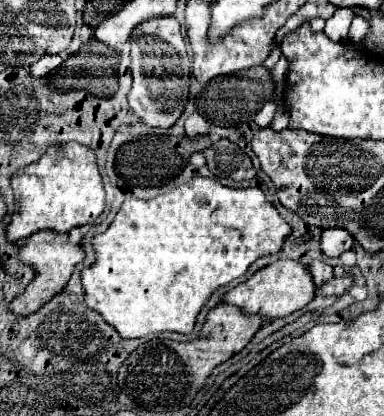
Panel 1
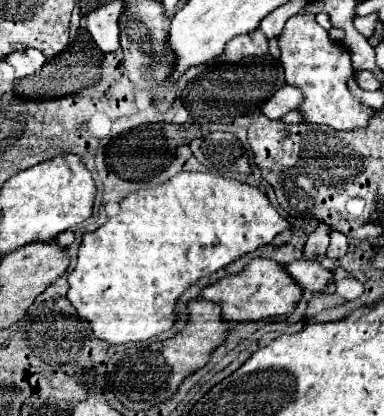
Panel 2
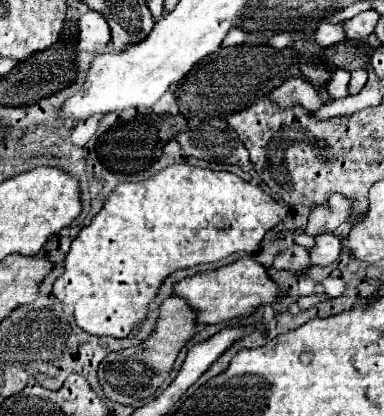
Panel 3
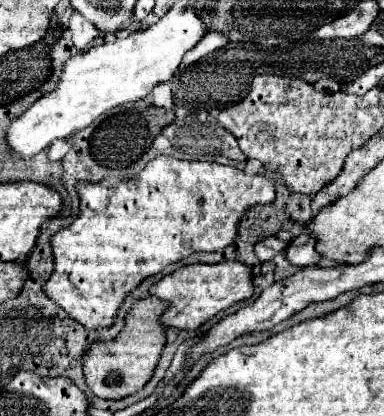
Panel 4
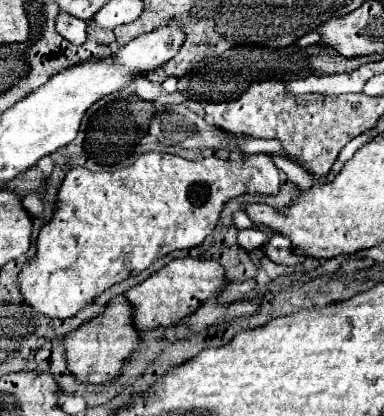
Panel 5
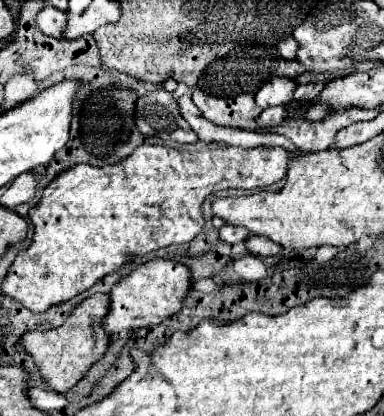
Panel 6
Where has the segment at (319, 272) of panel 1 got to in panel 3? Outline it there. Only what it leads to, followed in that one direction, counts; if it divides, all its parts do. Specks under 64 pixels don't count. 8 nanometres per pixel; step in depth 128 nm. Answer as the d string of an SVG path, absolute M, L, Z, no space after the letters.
M336 194L330 196L326 204L318 204L310 218L308 218L308 226L306 226L306 234L310 236L318 236L324 232L334 232L342 222L348 220L350 212L352 212L352 200Z

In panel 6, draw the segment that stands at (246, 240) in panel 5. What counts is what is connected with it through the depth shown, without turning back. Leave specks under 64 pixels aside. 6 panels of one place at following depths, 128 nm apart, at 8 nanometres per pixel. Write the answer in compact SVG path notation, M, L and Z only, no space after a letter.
M224 224L220 228L220 240L224 244L238 244L238 242L244 242L248 236L250 236L250 232L246 228L242 228L242 226L228 226L228 224Z

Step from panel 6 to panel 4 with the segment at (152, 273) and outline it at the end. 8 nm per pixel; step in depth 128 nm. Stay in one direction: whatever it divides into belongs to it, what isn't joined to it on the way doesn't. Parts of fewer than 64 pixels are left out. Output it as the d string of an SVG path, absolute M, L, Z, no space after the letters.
M224 260L220 264L186 264L180 266L174 274L164 276L160 282L150 286L150 296L160 298L168 304L160 324L164 328L180 328L180 330L196 330L214 318L218 312L230 308L232 304L246 300L252 296L252 274L250 268L236 260Z

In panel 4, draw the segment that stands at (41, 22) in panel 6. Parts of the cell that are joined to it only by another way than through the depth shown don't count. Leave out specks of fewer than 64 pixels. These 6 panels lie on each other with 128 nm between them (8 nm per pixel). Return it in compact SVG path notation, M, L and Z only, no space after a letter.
M74 12L70 16L68 30L70 30L70 36L72 36L72 44L78 50L84 50L98 36L98 28L94 24L90 24L88 20L84 20L78 12Z

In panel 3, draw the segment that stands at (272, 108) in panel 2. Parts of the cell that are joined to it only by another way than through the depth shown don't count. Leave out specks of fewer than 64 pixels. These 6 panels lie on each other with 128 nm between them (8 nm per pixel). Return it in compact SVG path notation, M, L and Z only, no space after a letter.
M296 76L290 78L290 80L286 80L280 88L276 88L274 90L274 98L280 100L282 106L284 104L290 104L292 106L292 102L298 102L298 104L310 108L310 112L314 112L316 108L326 106L326 102L320 102L318 100L316 90L312 88L312 84L308 84L302 78L296 78Z

